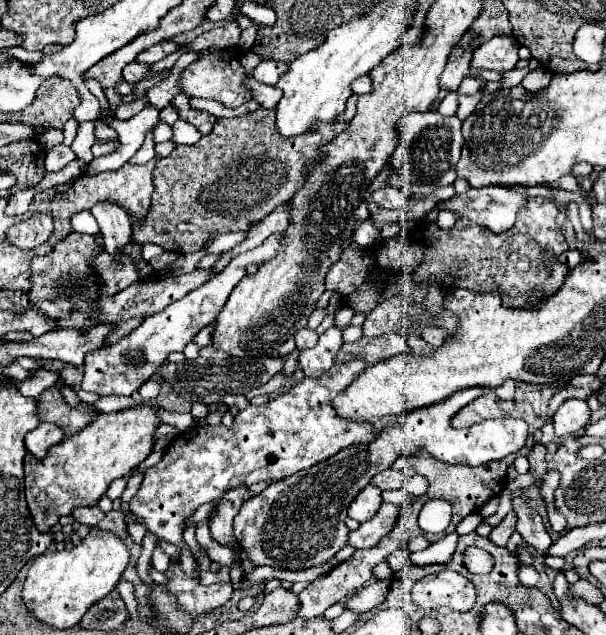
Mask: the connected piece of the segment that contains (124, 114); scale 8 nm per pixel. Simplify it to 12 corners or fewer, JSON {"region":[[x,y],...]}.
{"region":[[146,100],[142,104],[122,104],[116,110],[118,120],[130,120],[138,114]]}

